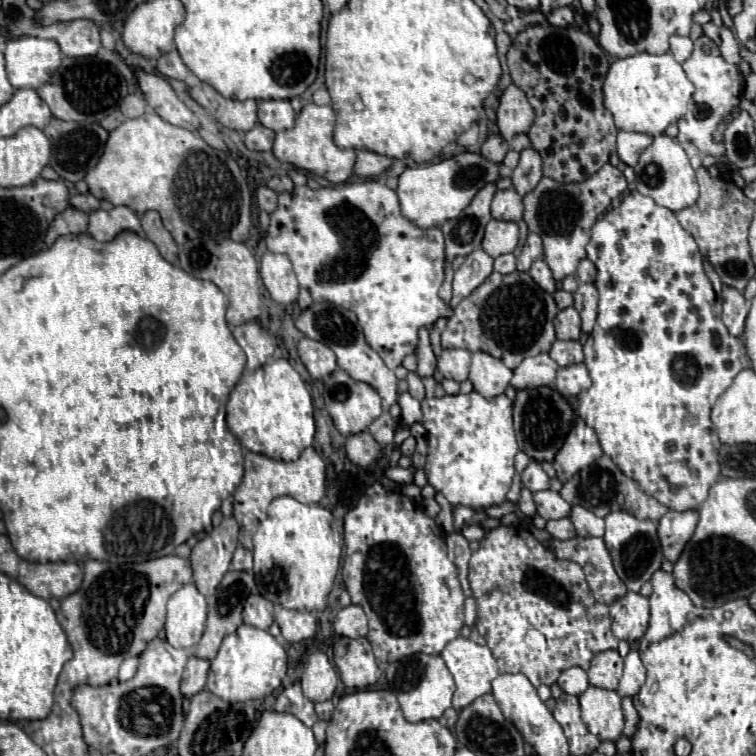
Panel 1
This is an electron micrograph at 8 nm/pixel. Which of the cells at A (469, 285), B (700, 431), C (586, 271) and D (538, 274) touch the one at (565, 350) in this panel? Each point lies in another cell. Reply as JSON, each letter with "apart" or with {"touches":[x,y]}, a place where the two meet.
{"A":"apart","B":{"touches":[583,353]},"C":"apart","D":"apart"}

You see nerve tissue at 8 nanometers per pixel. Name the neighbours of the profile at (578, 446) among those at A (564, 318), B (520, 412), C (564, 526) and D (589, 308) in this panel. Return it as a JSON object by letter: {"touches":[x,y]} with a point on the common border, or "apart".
{"A":"apart","B":{"touches":[565,439]},"C":"apart","D":"apart"}

